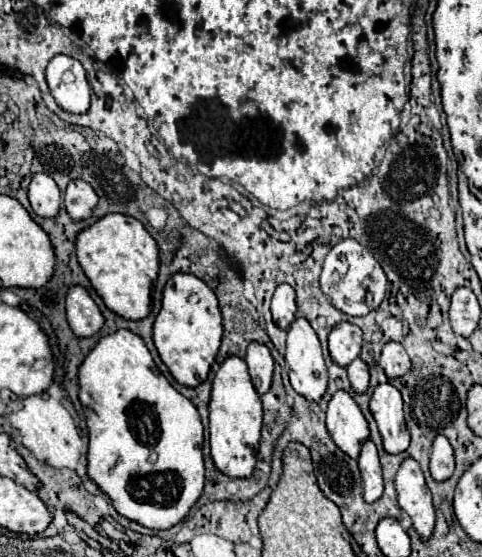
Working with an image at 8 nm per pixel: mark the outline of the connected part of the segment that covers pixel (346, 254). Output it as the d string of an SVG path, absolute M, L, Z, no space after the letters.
M347 238L331 248L321 272L321 290L335 308L349 316L365 316L379 308L387 292L387 276L379 262L357 240Z

